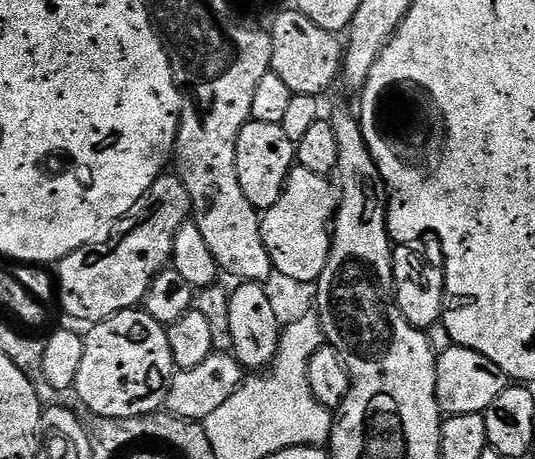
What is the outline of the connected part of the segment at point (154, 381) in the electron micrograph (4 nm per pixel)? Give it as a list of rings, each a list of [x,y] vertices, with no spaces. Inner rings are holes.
[[[137,307],[97,321],[89,329],[92,330],[83,334],[82,367],[78,367],[74,386],[84,409],[89,414],[114,419],[130,419],[163,410],[172,377],[177,373],[167,328]]]

